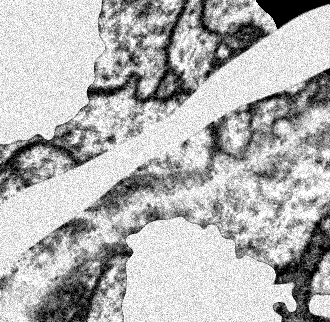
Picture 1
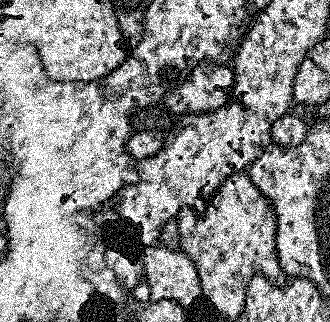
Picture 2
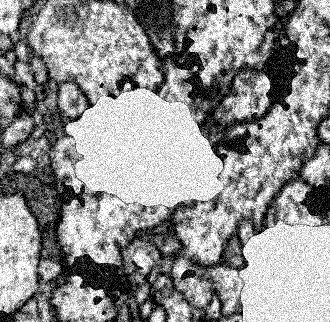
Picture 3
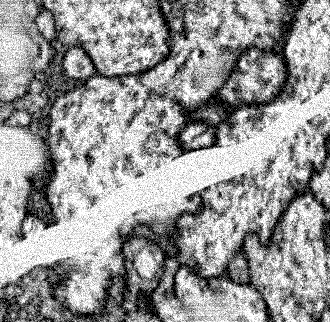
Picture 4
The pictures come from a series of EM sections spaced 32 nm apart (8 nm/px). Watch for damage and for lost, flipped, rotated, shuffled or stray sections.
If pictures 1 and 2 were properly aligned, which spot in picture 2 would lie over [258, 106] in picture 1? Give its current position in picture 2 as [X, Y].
[121, 289]

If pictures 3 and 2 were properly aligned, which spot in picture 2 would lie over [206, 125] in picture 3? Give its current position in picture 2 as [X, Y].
[161, 109]

